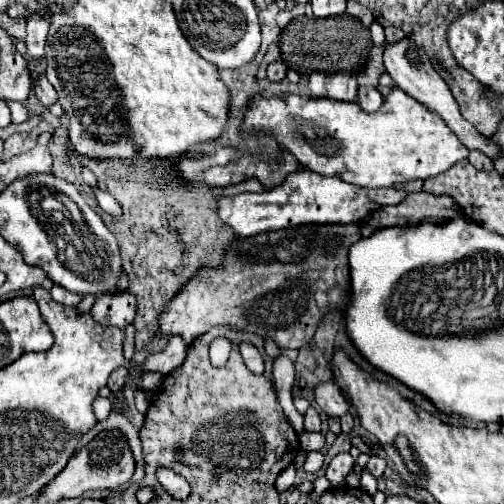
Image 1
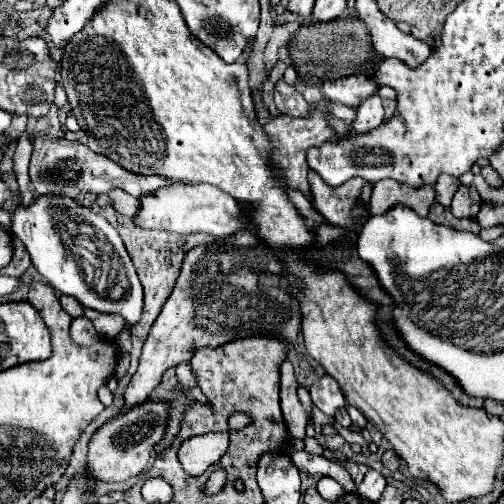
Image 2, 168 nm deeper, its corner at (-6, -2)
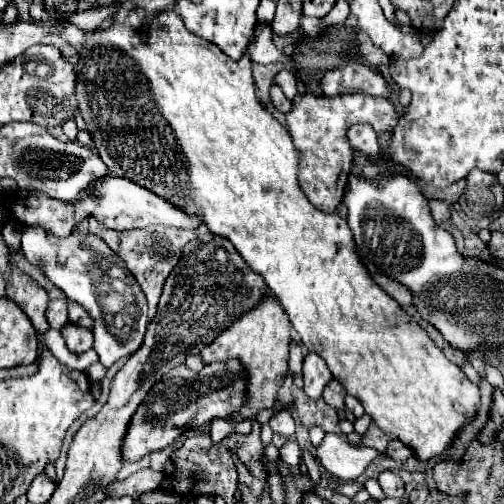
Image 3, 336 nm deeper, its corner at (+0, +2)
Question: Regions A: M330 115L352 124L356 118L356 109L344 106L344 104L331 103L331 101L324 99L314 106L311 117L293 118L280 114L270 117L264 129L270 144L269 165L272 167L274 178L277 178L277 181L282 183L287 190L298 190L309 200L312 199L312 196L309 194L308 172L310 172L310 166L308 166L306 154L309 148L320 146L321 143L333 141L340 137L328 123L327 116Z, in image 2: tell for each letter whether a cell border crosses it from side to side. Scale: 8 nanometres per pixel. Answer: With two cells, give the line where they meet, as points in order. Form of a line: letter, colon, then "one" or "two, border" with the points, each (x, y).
A: one

